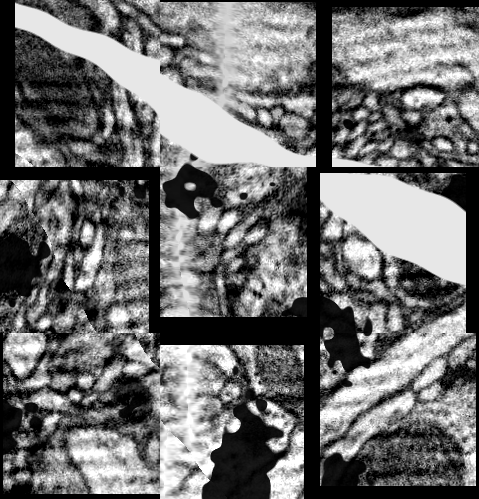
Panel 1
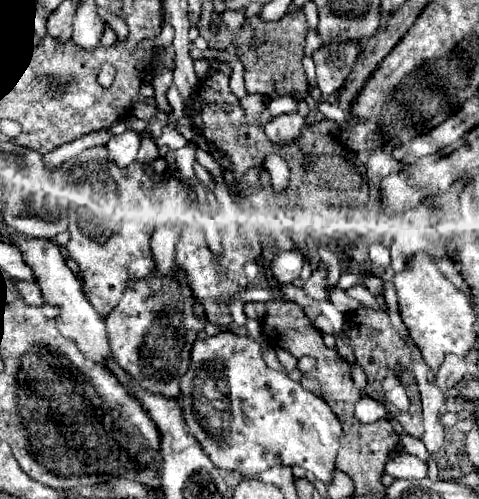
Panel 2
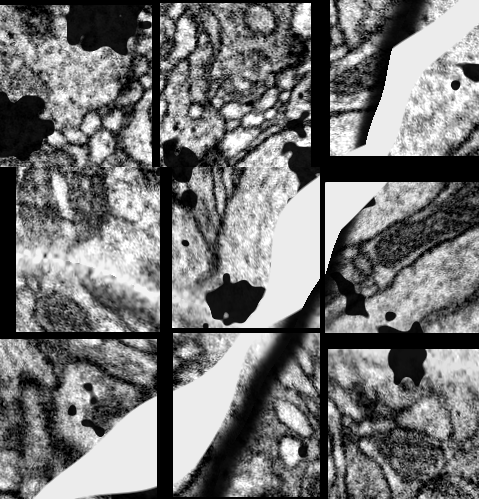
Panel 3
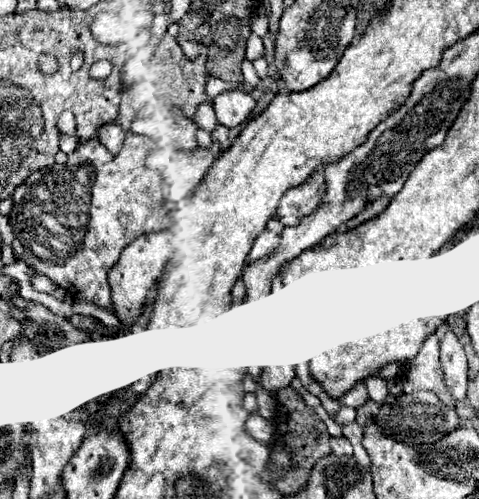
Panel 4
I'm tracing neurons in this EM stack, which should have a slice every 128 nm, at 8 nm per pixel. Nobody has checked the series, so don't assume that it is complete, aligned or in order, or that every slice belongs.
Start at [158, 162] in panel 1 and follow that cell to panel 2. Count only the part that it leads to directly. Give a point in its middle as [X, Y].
[335, 63]

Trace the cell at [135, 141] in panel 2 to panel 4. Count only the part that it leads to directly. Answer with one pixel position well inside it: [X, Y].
[114, 139]

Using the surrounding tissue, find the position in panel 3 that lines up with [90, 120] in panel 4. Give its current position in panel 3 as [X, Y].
[89, 109]

